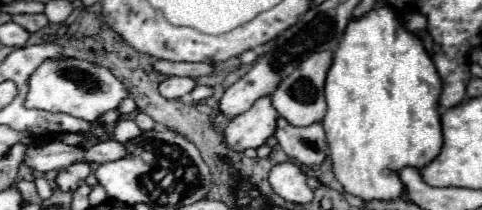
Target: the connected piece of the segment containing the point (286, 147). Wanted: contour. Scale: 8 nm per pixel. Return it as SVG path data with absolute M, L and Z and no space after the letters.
M278 118L274 136L282 146L282 150L300 164L316 166L322 164L324 158L328 156L328 144L322 124L298 128L288 124L284 118Z

